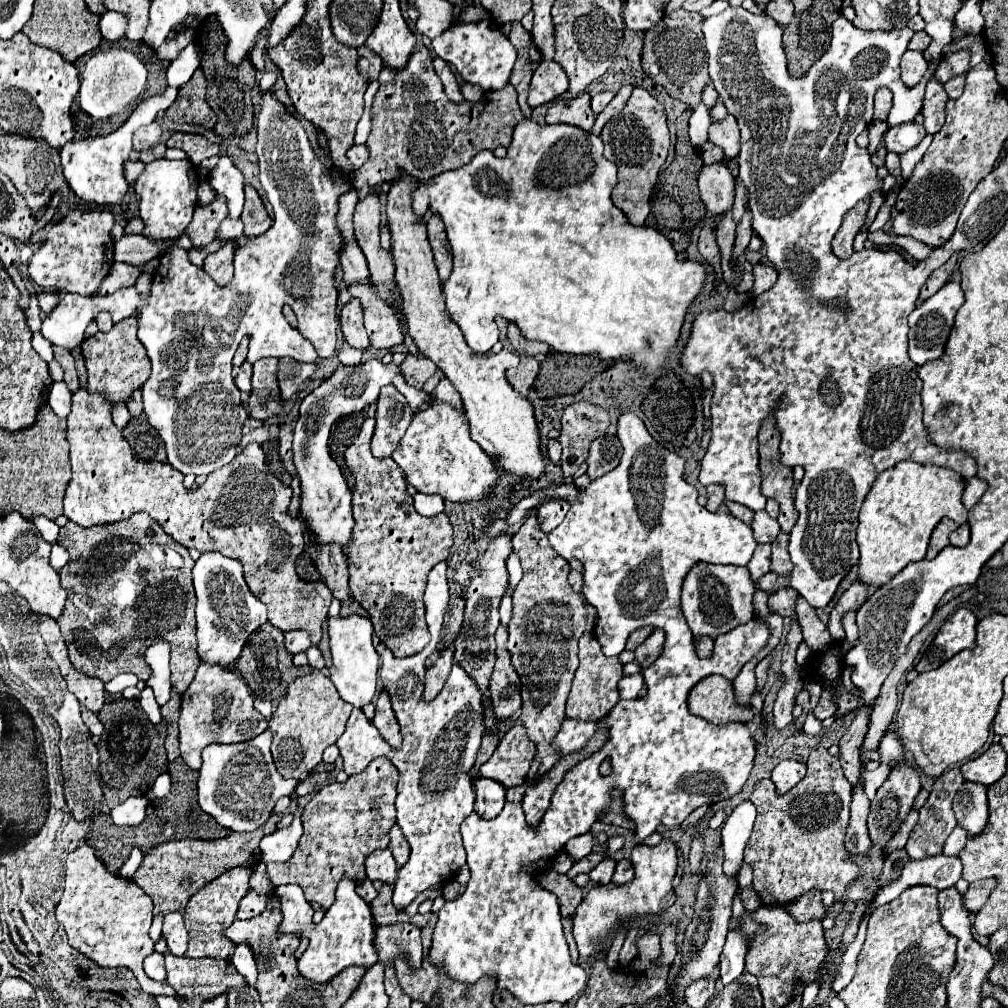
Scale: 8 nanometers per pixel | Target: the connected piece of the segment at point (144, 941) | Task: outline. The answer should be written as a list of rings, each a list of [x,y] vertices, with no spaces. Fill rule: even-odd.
[[[80,845],[66,859],[66,887],[56,905],[56,919],[64,925],[70,945],[100,967],[128,967],[146,993],[170,995],[184,1003],[168,983],[148,979],[142,969],[144,957],[154,953],[154,941],[148,935],[152,925],[150,895],[146,895],[132,879],[110,873],[90,845]]]

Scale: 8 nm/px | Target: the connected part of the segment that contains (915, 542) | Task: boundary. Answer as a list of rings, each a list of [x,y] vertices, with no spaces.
[[[900,461],[892,469],[886,469],[884,473],[880,473],[860,509],[860,525],[856,535],[856,541],[860,547],[858,581],[870,587],[882,587],[890,583],[890,579],[898,575],[908,563],[920,561],[926,557],[930,533],[942,517],[950,517],[952,521],[962,525],[968,519],[968,511],[960,501],[964,485],[966,481],[952,469],[936,467],[936,465],[918,465],[914,461]]]

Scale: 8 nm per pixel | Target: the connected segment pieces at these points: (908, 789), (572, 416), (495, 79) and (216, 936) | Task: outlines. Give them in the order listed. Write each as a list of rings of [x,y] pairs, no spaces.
[[[900,763],[890,771],[890,777],[884,781],[884,785],[878,789],[876,797],[872,799],[872,807],[870,807],[870,815],[868,815],[868,829],[870,829],[870,839],[872,843],[884,851],[886,843],[894,837],[894,833],[900,829],[902,821],[906,819],[906,815],[912,811],[914,799],[920,791],[920,777],[916,773],[916,769],[908,763]]]
[[[586,401],[572,403],[564,409],[562,415],[562,429],[558,441],[562,443],[562,459],[560,467],[564,477],[572,477],[578,467],[588,457],[590,443],[608,431],[610,419],[602,407],[590,405]]]
[[[486,15],[484,19],[480,19],[480,23],[452,25],[432,41],[434,53],[452,67],[456,67],[456,71],[464,77],[464,81],[482,87],[482,91],[494,91],[508,85],[516,61],[516,49],[512,47],[508,37],[502,33],[500,27],[492,29],[490,23],[492,17]]]
[[[236,867],[202,887],[198,893],[194,893],[184,909],[184,921],[186,929],[190,933],[190,943],[188,943],[188,957],[216,957],[216,959],[230,959],[234,951],[234,943],[230,939],[224,939],[224,927],[230,927],[236,919],[238,903],[242,897],[248,893],[252,871],[248,867]]]

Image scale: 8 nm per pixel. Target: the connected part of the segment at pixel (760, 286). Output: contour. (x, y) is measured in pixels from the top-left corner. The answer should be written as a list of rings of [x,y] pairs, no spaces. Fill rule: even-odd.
[[[758,263],[758,265],[754,265],[754,277],[756,277],[754,287],[748,291],[752,297],[756,297],[756,295],[760,295],[760,293],[764,293],[768,289],[772,289],[774,283],[776,283],[778,273],[776,273],[776,269],[772,265]]]

